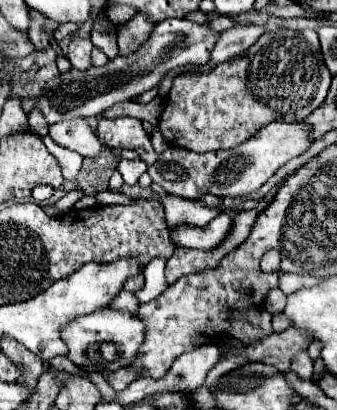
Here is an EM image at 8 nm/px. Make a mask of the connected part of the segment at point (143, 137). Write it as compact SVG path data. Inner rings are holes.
M100 116L98 120L98 138L110 146L110 148L128 148L128 150L146 150L138 152L142 160L152 166L160 158L150 144L150 136L144 132L142 122L138 118L120 116L114 120L108 120Z

